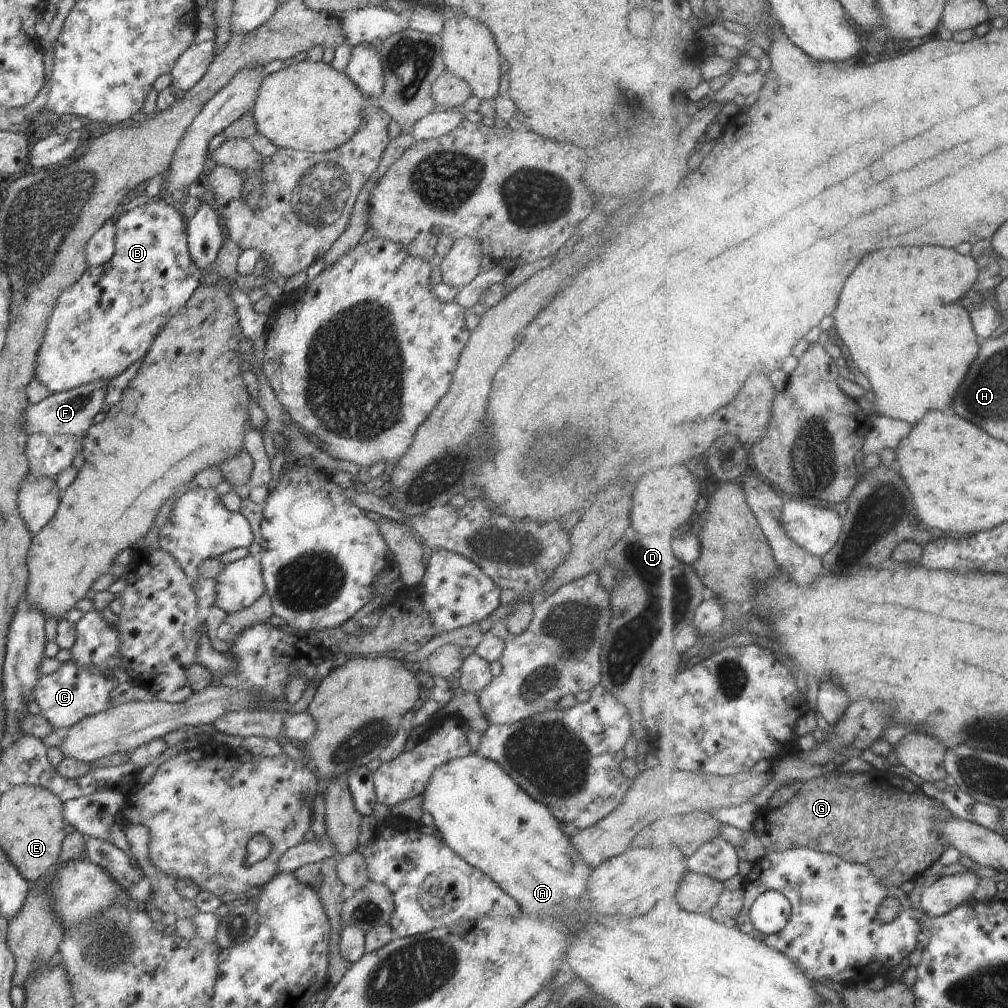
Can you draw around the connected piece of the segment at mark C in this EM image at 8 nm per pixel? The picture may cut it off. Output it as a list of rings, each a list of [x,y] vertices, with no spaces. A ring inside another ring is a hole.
[[[72,660],[62,663],[58,671],[42,675],[36,683],[33,697],[40,706],[40,716],[47,719],[55,729],[69,729],[83,718],[111,708],[110,692],[117,682],[112,676],[97,675],[81,669]]]

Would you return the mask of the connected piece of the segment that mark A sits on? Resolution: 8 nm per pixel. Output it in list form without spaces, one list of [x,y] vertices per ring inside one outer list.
[[[478,753],[452,759],[437,767],[422,795],[423,810],[433,816],[442,840],[470,866],[487,874],[514,898],[522,912],[526,915],[558,914],[560,918],[572,916],[570,906],[584,894],[594,869],[580,858],[570,836],[562,830],[552,813],[540,802],[534,802],[499,764]]]

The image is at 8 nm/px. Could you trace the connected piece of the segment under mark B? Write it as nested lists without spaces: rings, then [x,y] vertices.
[[[164,200],[152,201],[144,205],[138,205],[134,209],[122,214],[120,218],[115,219],[117,230],[115,238],[115,254],[109,263],[98,265],[97,267],[88,267],[84,274],[78,279],[78,282],[65,288],[58,297],[58,302],[49,318],[40,348],[34,365],[35,376],[47,389],[49,394],[68,392],[69,390],[93,383],[96,381],[110,381],[116,376],[120,376],[124,370],[130,368],[134,362],[148,352],[151,344],[154,342],[157,334],[168,324],[168,321],[188,302],[192,293],[201,285],[202,271],[193,263],[189,253],[187,243],[187,234],[185,231],[185,217],[174,207],[168,205]]]

